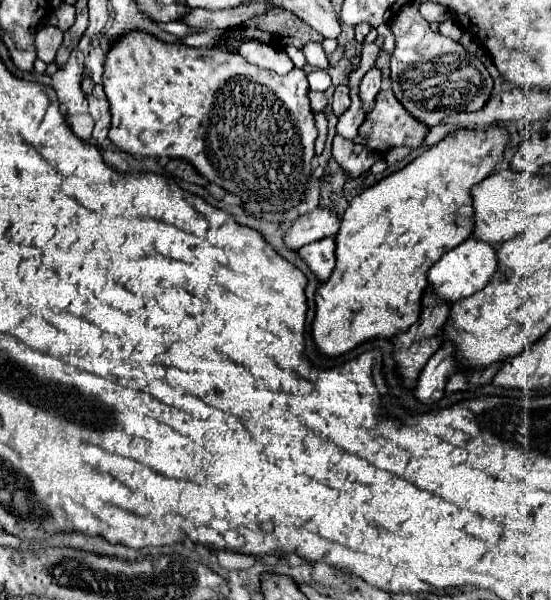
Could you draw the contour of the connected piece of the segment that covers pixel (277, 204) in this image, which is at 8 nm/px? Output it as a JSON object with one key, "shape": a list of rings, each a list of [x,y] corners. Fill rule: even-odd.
{"shape":[[[130,32],[106,56],[104,92],[112,112],[108,136],[122,152],[134,158],[186,160],[208,182],[238,196],[244,212],[252,216],[286,212],[302,202],[312,172],[314,140],[318,136],[304,70],[294,68],[280,76],[246,62],[238,54],[226,54],[220,48],[162,44],[150,34]]]}

